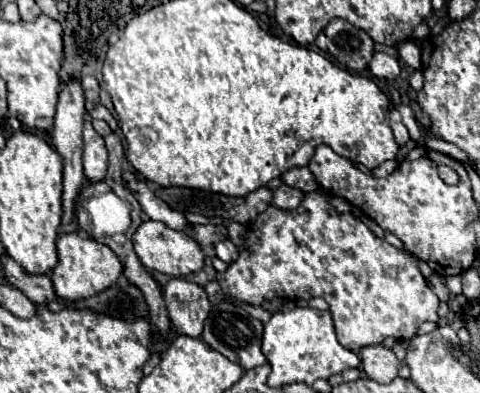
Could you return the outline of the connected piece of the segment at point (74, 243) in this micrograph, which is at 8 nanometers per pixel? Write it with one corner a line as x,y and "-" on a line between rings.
64,233
56,239
56,247
58,247
58,263
52,273
52,283
60,299
80,301
94,297
100,291
108,289
112,283
116,283
116,279
122,275
122,263
114,255
114,251
92,237
80,237
78,233

